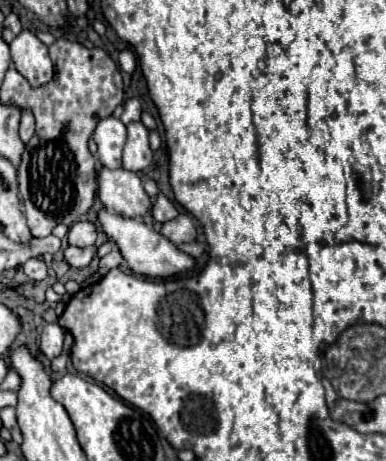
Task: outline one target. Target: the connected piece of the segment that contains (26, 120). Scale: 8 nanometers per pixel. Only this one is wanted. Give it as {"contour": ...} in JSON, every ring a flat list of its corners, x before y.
{"contour":[[25,108,23,114,21,114,21,130,19,130,21,140,29,142,33,132,35,132,35,116,33,116,33,112,29,108]]}

